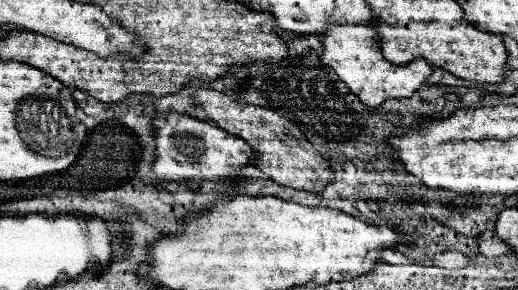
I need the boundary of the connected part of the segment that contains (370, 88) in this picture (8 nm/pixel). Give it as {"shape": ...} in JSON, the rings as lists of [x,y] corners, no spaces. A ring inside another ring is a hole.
{"shape":[[[342,24],[342,26],[330,26],[324,32],[322,40],[322,54],[320,60],[334,68],[340,80],[366,104],[366,106],[380,106],[388,98],[410,98],[414,90],[418,90],[426,78],[432,74],[432,66],[418,58],[410,64],[390,64],[382,52],[378,42],[378,32],[370,24]]]}

